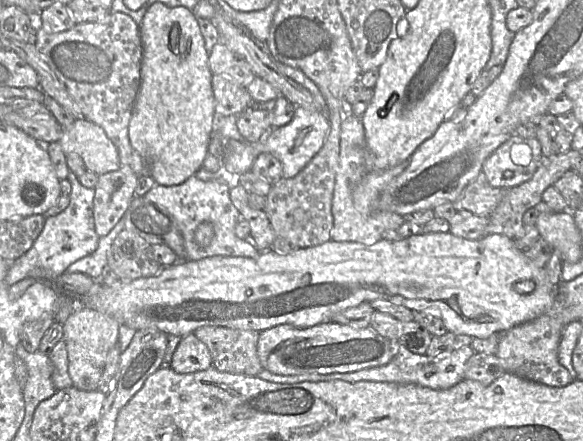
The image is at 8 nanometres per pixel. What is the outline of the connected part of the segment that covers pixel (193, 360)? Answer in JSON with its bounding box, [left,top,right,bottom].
[169,332,212,373]

